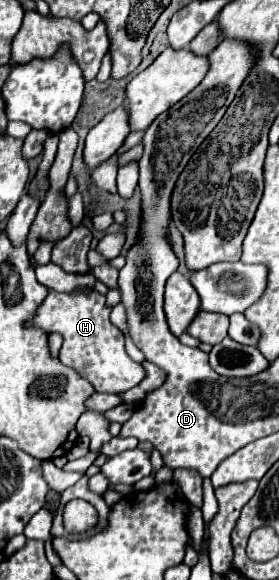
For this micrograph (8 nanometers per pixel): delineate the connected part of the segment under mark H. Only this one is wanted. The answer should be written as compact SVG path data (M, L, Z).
M94 287L76 289L70 293L50 291L44 303L38 307L34 319L26 325L42 329L48 335L60 333L64 339L60 361L90 381L96 393L120 393L138 385L144 379L144 369L140 363L128 357L124 333L110 321L110 311L112 309L106 305L106 297Z

